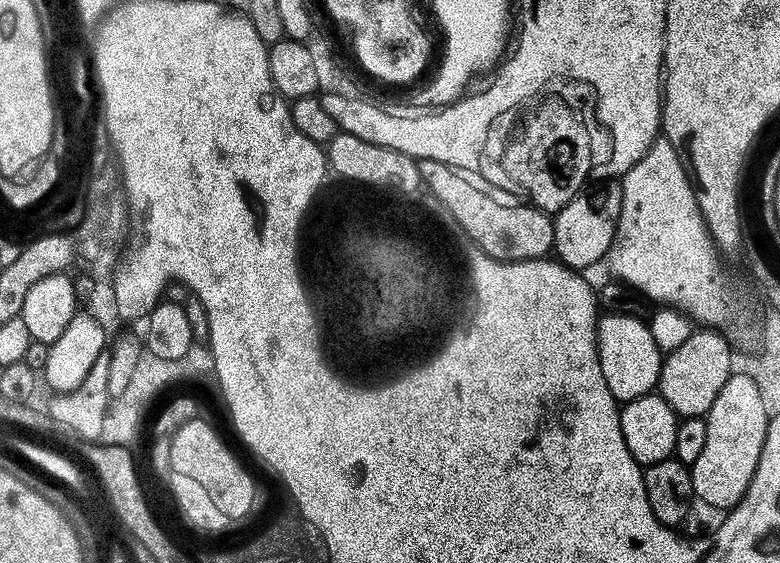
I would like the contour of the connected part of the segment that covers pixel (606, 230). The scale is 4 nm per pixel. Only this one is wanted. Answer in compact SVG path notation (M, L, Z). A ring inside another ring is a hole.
M596 182L593 188L577 191L572 201L560 212L555 213L554 226L555 259L573 270L592 268L607 257L612 239L622 214L622 190L616 182Z

